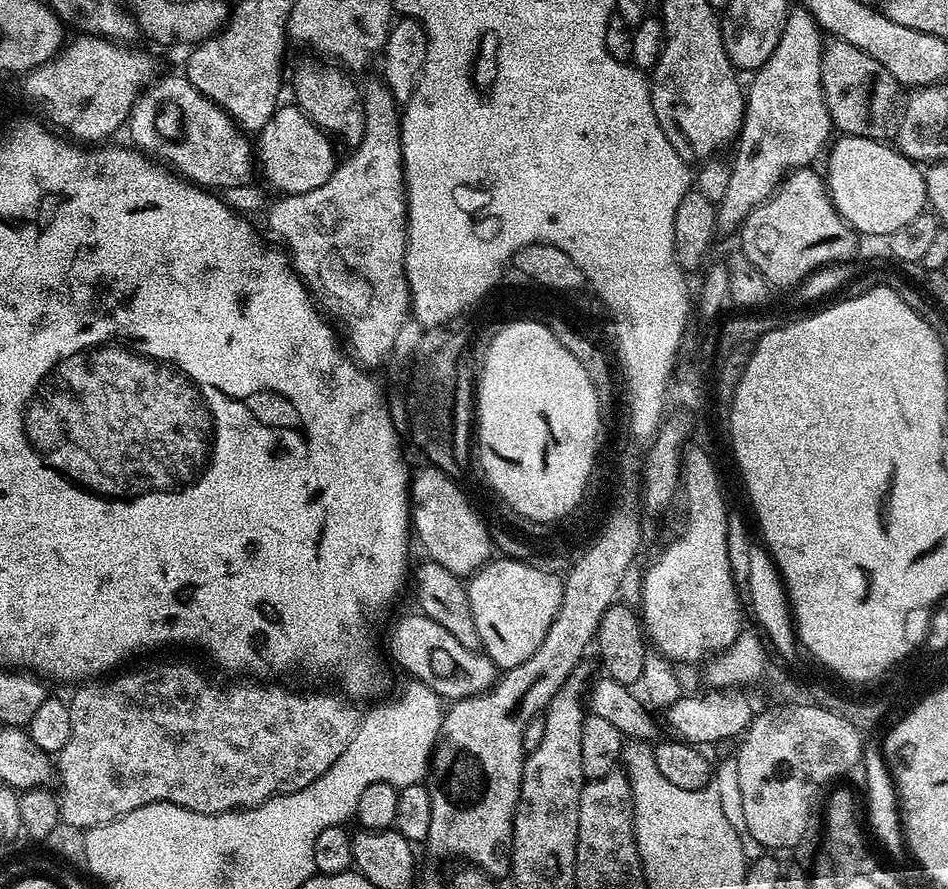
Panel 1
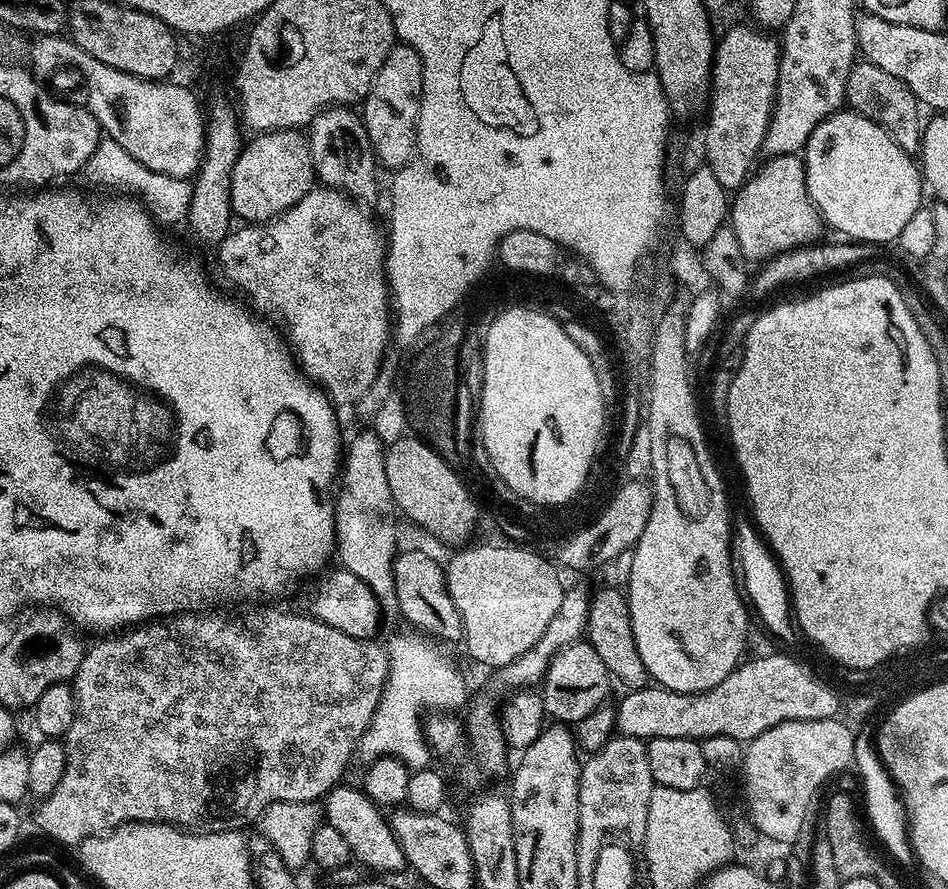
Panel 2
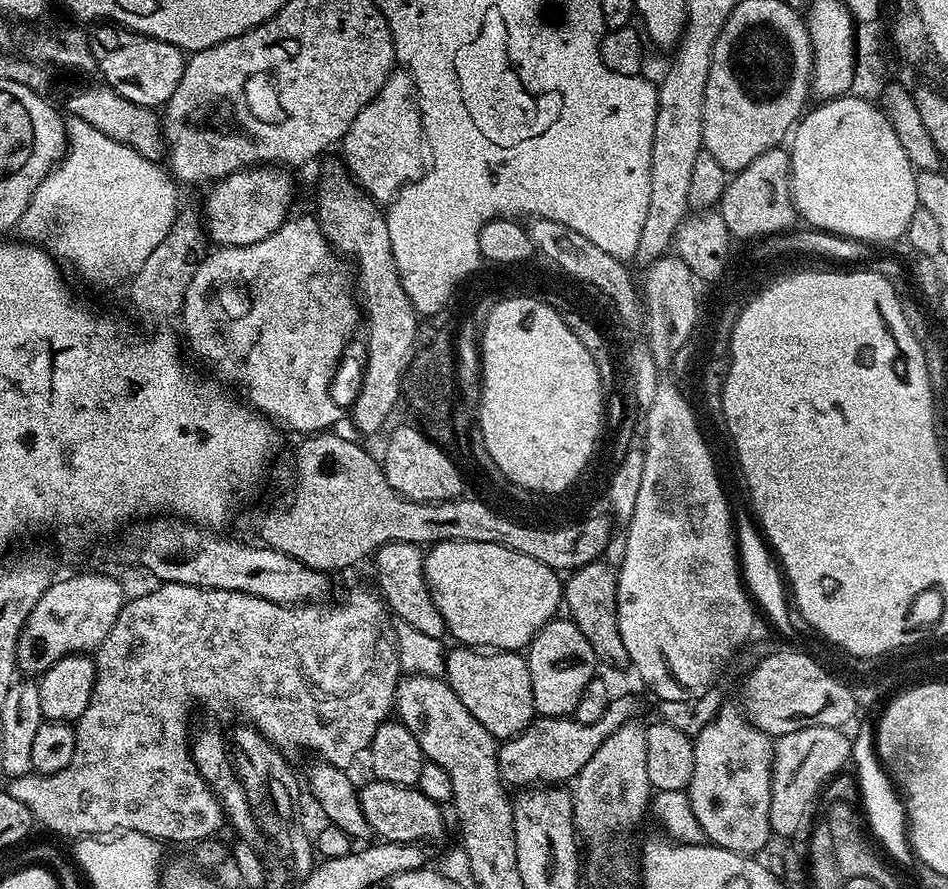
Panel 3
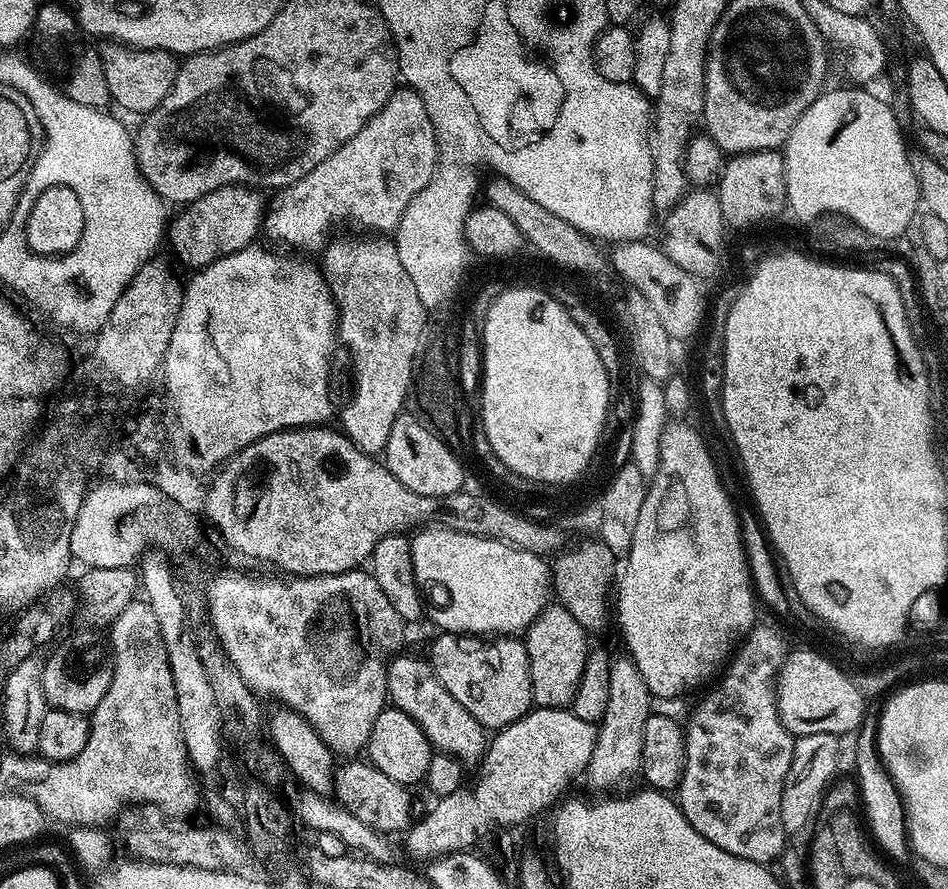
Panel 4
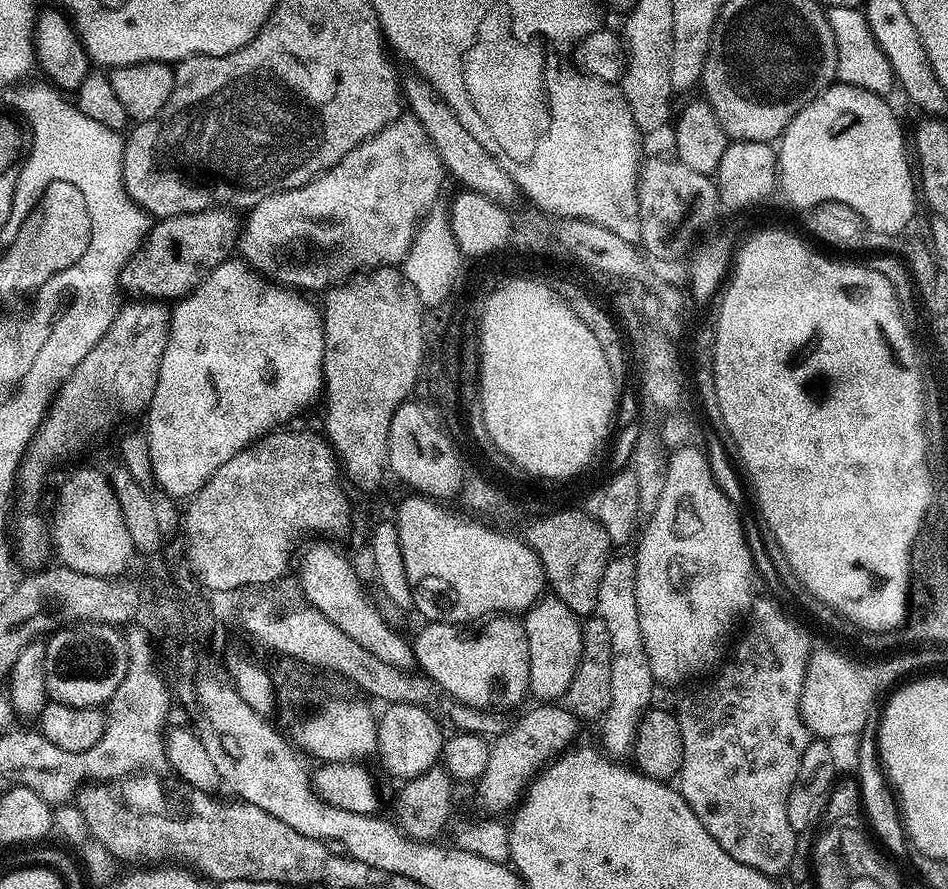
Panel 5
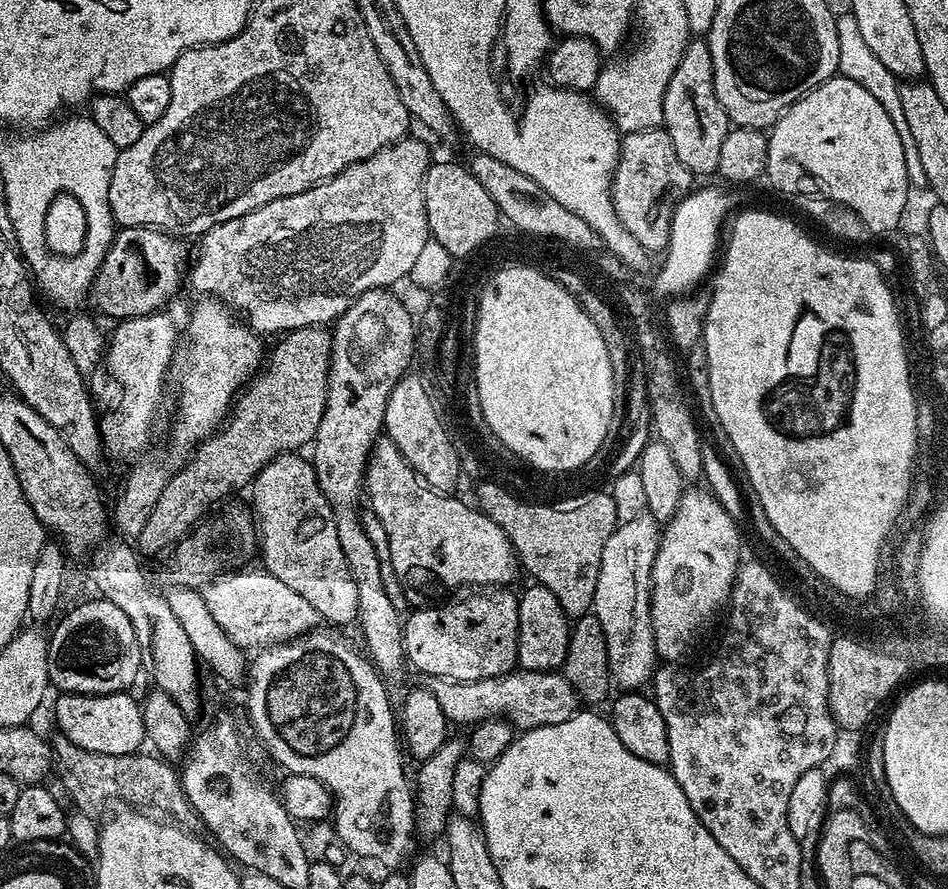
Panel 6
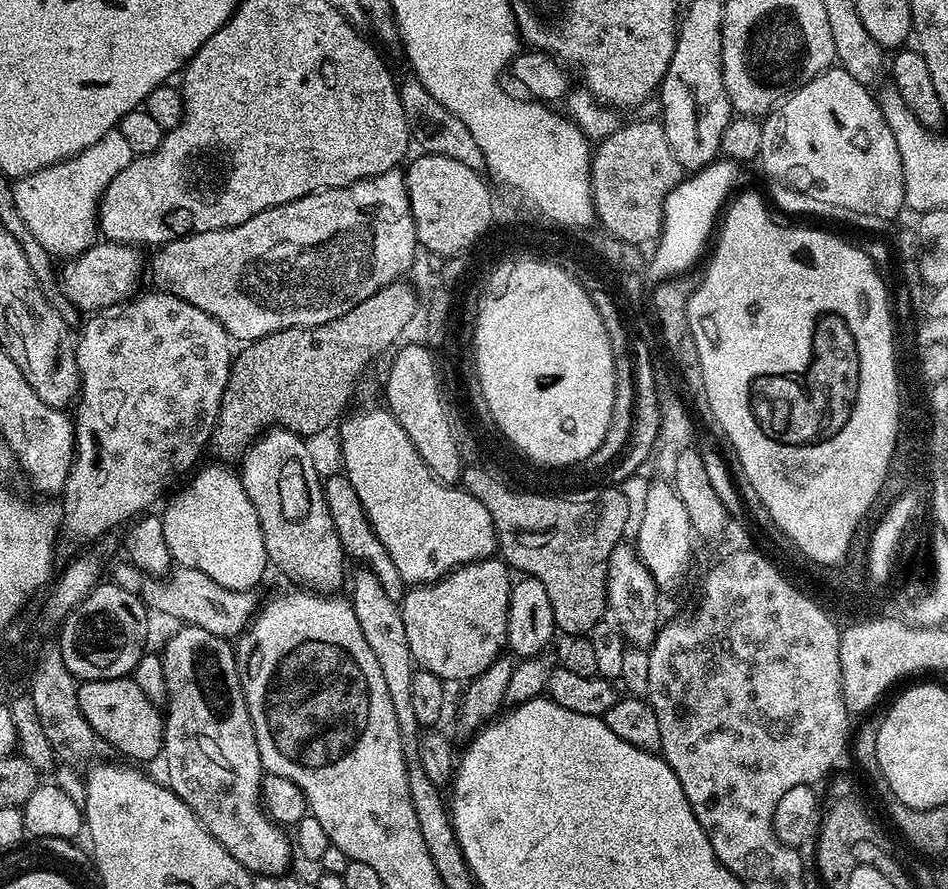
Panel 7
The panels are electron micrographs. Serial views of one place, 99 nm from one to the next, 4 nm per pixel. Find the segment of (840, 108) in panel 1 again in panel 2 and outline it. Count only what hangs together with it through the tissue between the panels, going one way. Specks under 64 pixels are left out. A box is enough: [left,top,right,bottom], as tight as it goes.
[845,62,922,154]

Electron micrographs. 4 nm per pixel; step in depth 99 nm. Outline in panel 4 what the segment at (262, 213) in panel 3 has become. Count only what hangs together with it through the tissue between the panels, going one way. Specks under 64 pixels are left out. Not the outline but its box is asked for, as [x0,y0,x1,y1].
[166,185,262,270]

